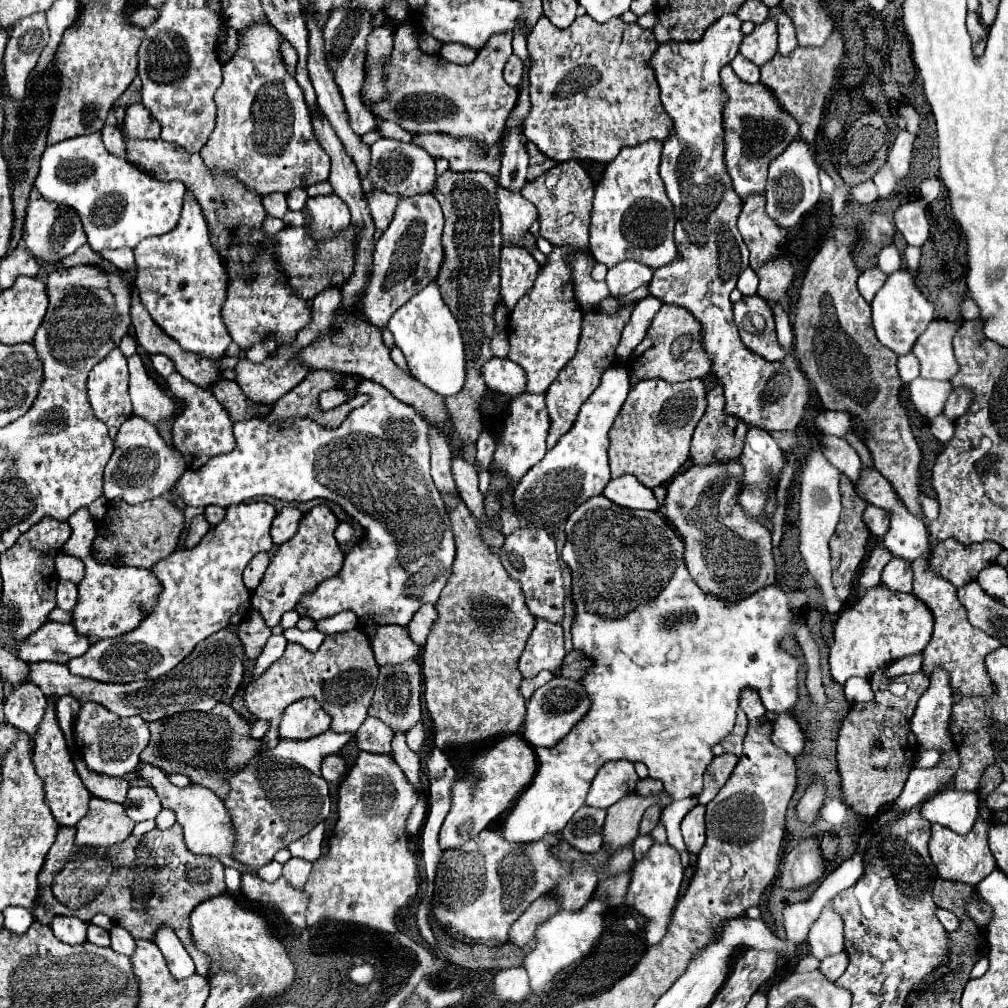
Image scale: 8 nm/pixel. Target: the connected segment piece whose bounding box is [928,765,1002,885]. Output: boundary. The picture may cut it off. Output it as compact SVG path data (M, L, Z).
M990 765L982 775L982 781L978 787L980 791L976 791L980 797L980 815L978 815L974 827L966 835L958 835L952 829L942 827L942 825L932 825L932 837L930 837L928 849L930 849L930 857L932 857L934 865L938 867L938 873L942 879L978 885L984 877L988 877L996 869L994 855L990 853L990 847L988 847L988 831L990 831L990 825L994 823L994 819L992 819L992 811L986 805L986 797L988 797L988 793L992 793L992 789L996 789L996 785L1000 785L1000 781L1002 781L1002 771L996 765Z

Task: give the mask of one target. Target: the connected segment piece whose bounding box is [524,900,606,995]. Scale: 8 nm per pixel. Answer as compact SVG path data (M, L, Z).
M590 900L587 905L584 905L584 909L576 911L576 913L562 909L536 927L536 935L534 935L536 947L534 947L534 951L530 951L524 957L524 969L528 971L530 987L534 993L542 995L560 969L568 967L570 963L578 961L590 953L604 930L603 915L605 911L606 907L600 901Z

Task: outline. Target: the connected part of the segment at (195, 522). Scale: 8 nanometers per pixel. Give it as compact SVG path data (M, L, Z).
M204 515L194 517L194 519L192 519L192 525L190 525L190 529L188 529L186 547L188 547L188 549L190 549L190 547L196 547L196 545L202 541L202 537L208 533L208 529L210 529L210 523L206 521Z

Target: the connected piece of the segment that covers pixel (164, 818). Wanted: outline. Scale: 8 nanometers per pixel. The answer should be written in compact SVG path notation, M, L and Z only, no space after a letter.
M162 809L160 813L158 813L158 817L156 817L156 827L158 829L168 829L168 827L172 827L176 823L176 815L170 811L170 809Z

